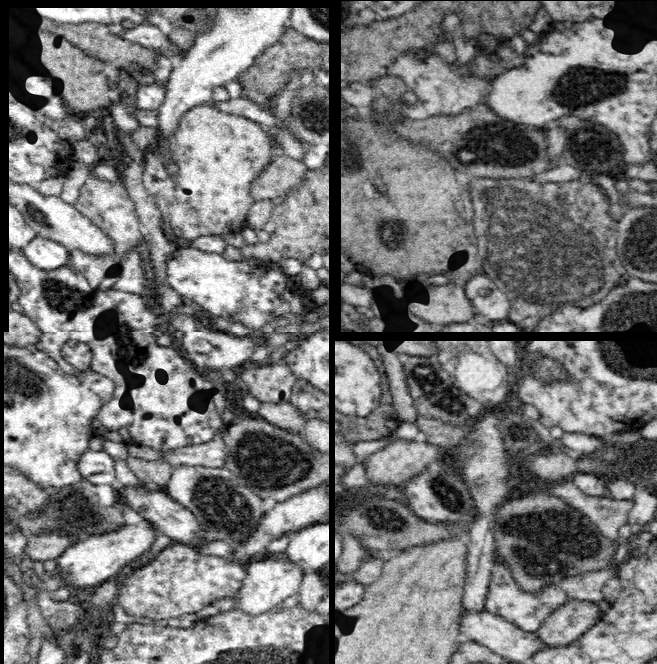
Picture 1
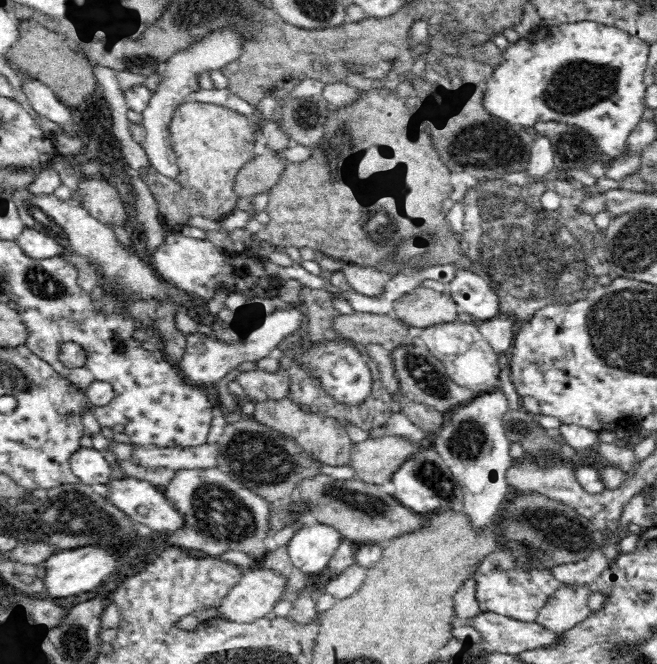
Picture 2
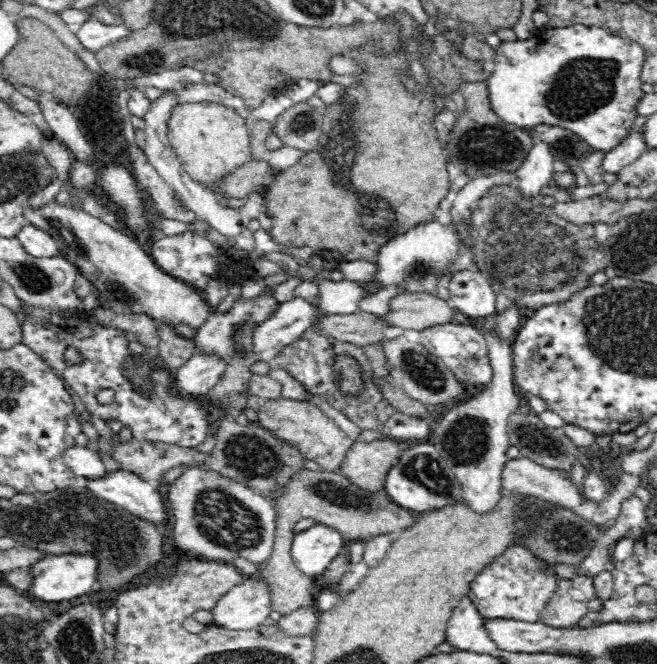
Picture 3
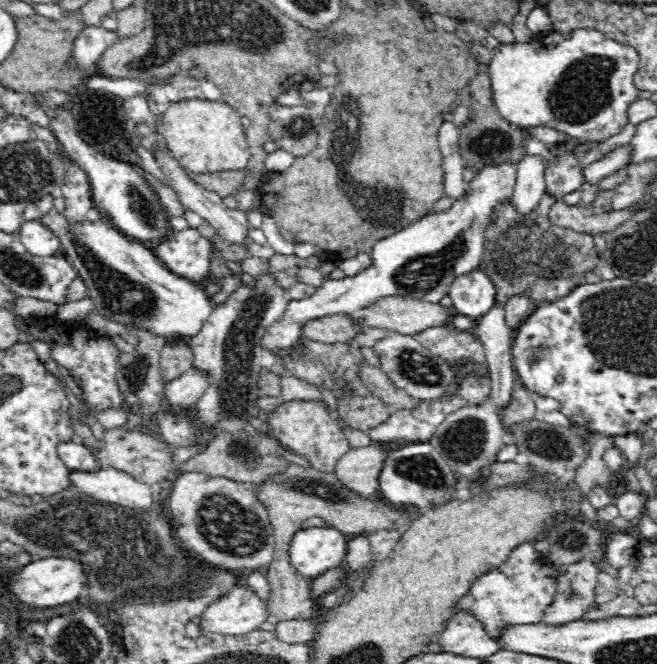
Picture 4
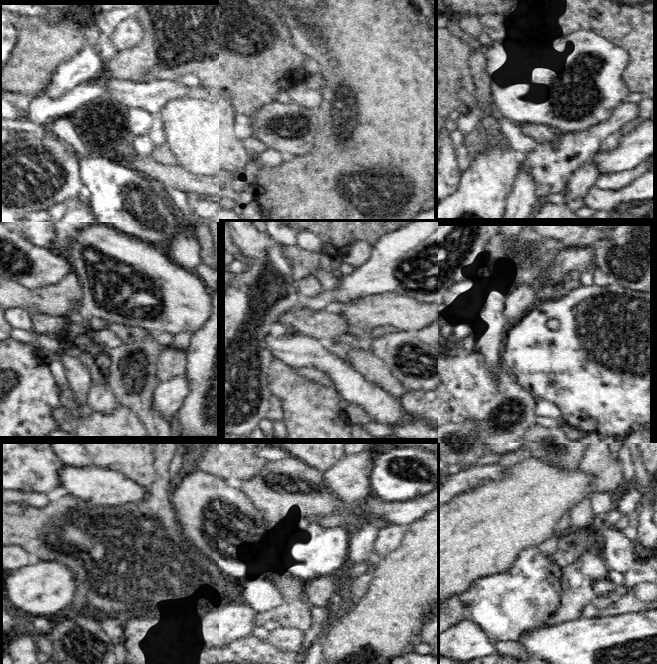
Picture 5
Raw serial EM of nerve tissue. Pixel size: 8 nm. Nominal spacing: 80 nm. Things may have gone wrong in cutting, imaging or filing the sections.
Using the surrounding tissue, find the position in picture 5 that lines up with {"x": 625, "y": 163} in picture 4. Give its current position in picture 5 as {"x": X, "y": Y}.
{"x": 620, "y": 159}

